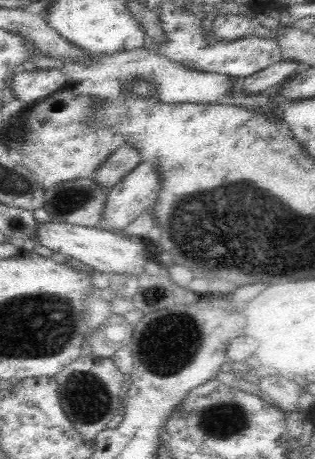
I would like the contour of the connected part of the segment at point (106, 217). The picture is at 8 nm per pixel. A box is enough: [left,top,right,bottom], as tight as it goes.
[101,163,158,232]

